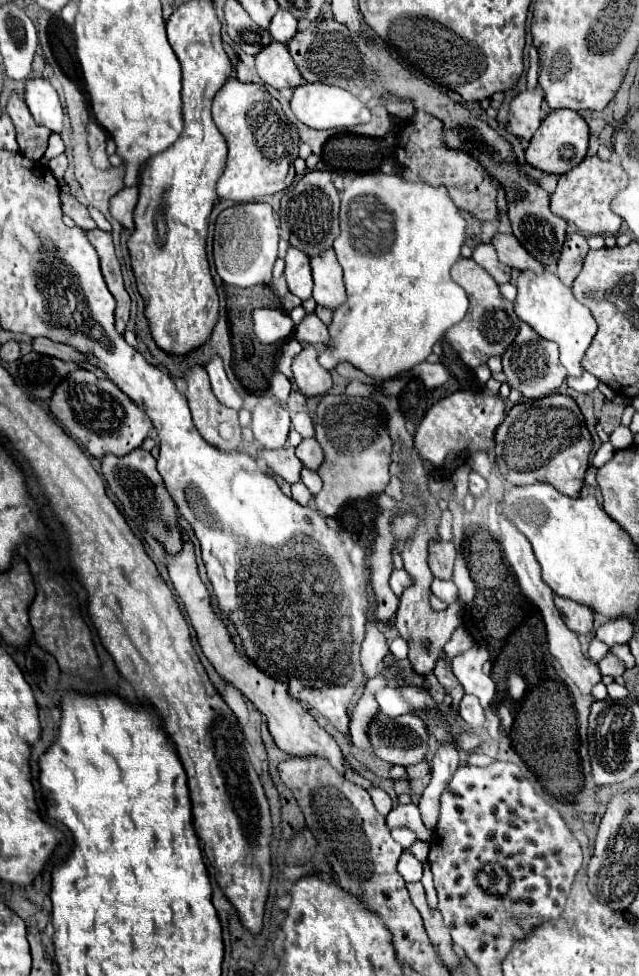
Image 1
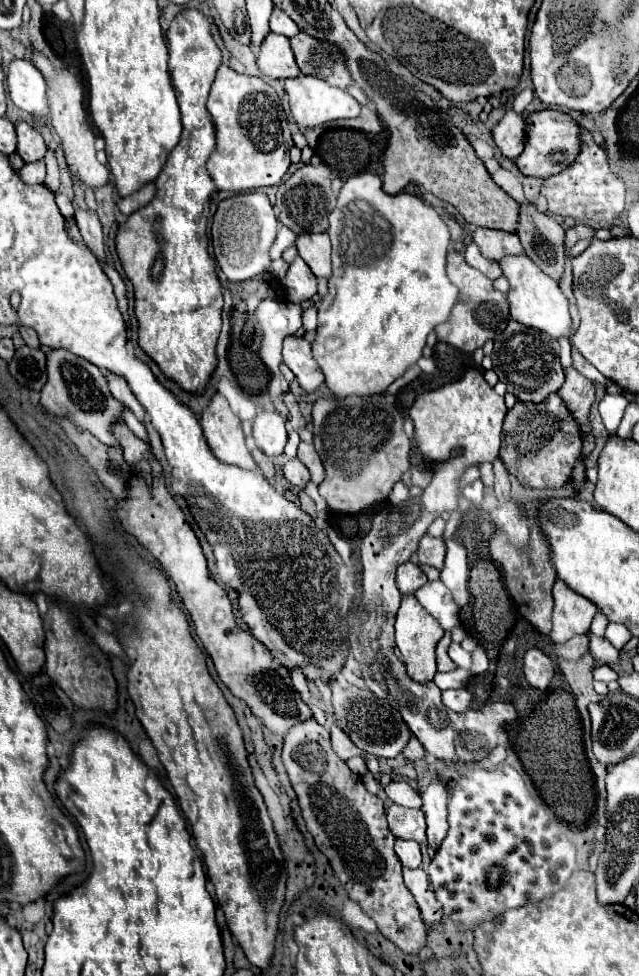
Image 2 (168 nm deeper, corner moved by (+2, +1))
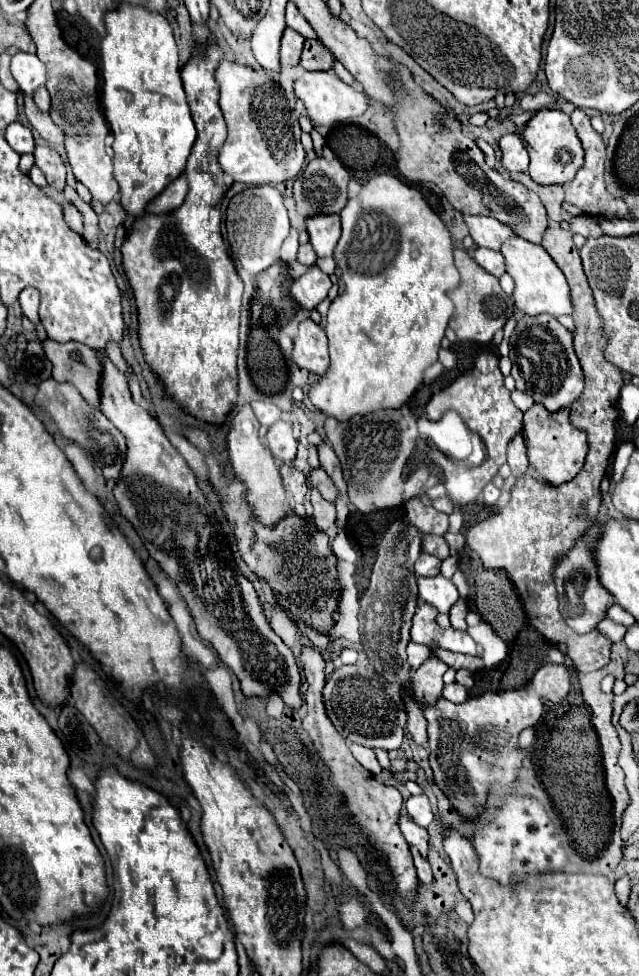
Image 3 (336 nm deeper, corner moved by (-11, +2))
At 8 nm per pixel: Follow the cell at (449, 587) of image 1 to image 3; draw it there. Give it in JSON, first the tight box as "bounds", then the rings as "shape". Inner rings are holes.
{"bounds":[418,575,460,613],"shape":[[[442,575],[418,577],[418,591],[420,591],[420,599],[434,605],[440,613],[448,613],[450,607],[460,597],[454,583]]]}

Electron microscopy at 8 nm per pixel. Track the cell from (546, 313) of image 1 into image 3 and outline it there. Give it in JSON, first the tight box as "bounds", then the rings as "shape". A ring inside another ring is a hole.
{"bounds":[500,235,572,317],"shape":[[[514,235],[502,243],[500,253],[504,255],[506,273],[514,279],[516,285],[512,293],[516,309],[520,309],[526,315],[540,315],[540,313],[548,313],[554,317],[572,315],[572,299],[566,277],[542,245],[532,245],[530,241]]]}

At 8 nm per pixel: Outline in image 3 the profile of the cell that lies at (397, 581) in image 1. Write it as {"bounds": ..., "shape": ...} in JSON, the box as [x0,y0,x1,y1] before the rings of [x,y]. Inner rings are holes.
{"bounds":[414,553,442,577],"shape":[[[422,553],[414,565],[414,571],[420,577],[434,577],[440,573],[440,565],[442,565],[442,559],[428,555],[428,553]]]}

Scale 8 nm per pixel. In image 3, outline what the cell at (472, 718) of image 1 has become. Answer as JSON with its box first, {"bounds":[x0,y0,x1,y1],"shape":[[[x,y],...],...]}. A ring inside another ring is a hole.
{"bounds":[442,683,468,703],"shape":[[[450,683],[450,685],[444,687],[442,697],[446,697],[446,699],[452,701],[452,703],[464,703],[464,701],[468,699],[468,691],[466,691],[466,687],[462,687],[460,683]]]}

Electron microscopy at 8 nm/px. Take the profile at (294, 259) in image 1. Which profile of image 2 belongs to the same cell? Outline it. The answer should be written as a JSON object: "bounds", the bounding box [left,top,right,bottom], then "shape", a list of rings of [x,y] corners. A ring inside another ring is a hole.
{"bounds":[283,256,317,304],"shape":[[[299,256],[291,262],[287,276],[283,278],[283,288],[285,288],[287,300],[295,302],[295,304],[309,300],[317,292],[315,276]]]}

